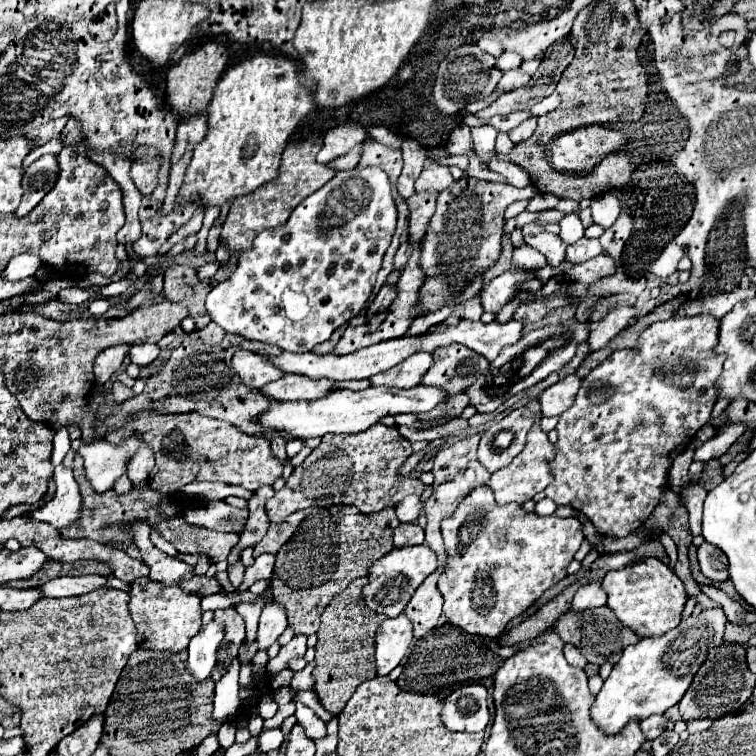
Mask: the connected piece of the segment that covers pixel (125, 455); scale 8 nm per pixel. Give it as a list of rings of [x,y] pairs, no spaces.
[[[129,437],[121,445],[113,445],[107,439],[95,439],[93,443],[81,443],[79,455],[83,457],[87,481],[95,493],[111,491],[115,481],[127,473],[127,465],[135,451],[139,451],[143,437]]]

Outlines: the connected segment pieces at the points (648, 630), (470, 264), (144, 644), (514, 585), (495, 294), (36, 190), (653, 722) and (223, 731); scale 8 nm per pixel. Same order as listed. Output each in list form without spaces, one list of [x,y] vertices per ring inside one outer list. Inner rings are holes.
[[[655,557],[641,559],[619,571],[609,571],[603,577],[601,587],[607,591],[607,607],[625,627],[635,631],[639,637],[659,637],[669,629],[675,629],[687,603],[681,579]]]
[[[461,177],[457,181],[453,181],[447,189],[443,189],[437,197],[437,209],[435,215],[429,221],[429,227],[425,231],[425,237],[421,239],[421,271],[425,273],[425,281],[419,287],[419,299],[415,303],[415,317],[425,317],[445,305],[449,305],[451,301],[455,301],[463,289],[479,275],[483,275],[487,271],[487,267],[491,267],[499,255],[501,255],[501,237],[503,237],[503,213],[505,209],[511,205],[511,201],[522,199],[530,199],[538,194],[538,190],[534,185],[524,188],[516,188],[509,184],[492,183],[475,177]]]
[[[141,577],[133,583],[129,583],[129,615],[135,621],[137,627],[137,641],[141,649],[151,651],[183,651],[187,649],[191,637],[195,637],[201,629],[201,597],[193,593],[183,593],[179,585],[163,587],[149,577]]]
[[[481,485],[477,489],[473,489],[457,507],[457,511],[447,517],[443,523],[441,523],[441,533],[443,533],[443,541],[445,541],[445,551],[447,551],[447,567],[445,567],[445,575],[441,575],[439,579],[439,591],[441,595],[445,597],[445,603],[443,603],[443,613],[445,617],[449,619],[449,623],[453,623],[455,627],[471,633],[471,635],[483,635],[483,637],[497,637],[503,633],[505,625],[513,619],[513,617],[519,617],[535,599],[539,599],[543,595],[545,589],[553,587],[555,583],[559,583],[561,579],[567,577],[567,565],[573,561],[573,555],[575,551],[579,549],[581,541],[583,541],[583,531],[581,531],[581,523],[575,519],[575,517],[567,517],[567,519],[561,519],[557,515],[549,515],[549,517],[539,517],[535,513],[525,513],[521,509],[521,505],[517,503],[509,503],[509,505],[503,505],[499,507],[495,501],[493,501],[493,495],[491,495],[491,489]]]
[[[549,265],[543,267],[541,271],[527,271],[527,269],[509,269],[503,275],[495,277],[487,287],[481,289],[481,305],[489,313],[499,313],[519,291],[523,281],[531,281],[533,277],[539,277],[541,283],[547,283],[551,279],[551,269]]]
[[[43,155],[29,165],[29,169],[23,175],[23,197],[21,205],[15,211],[17,217],[25,217],[45,197],[45,193],[55,183],[55,175],[55,155]]]
[[[653,715],[653,717],[643,719],[639,725],[641,725],[641,731],[643,731],[645,739],[657,739],[665,731],[667,723],[669,721],[663,715]]]
[[[225,722],[218,732],[218,740],[221,747],[228,749],[235,743],[236,727],[232,722]]]

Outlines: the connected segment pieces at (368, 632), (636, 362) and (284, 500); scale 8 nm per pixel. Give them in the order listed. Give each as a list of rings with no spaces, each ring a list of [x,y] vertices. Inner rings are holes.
[[[367,577],[355,579],[347,591],[341,591],[331,605],[321,615],[321,627],[317,631],[317,645],[315,645],[315,693],[321,705],[331,713],[337,715],[343,711],[345,703],[351,699],[355,687],[371,677],[377,675],[375,667],[375,633],[379,625],[387,619],[387,615],[375,613],[367,607],[363,599],[363,587],[367,585]]]
[[[675,315],[673,319],[667,321],[657,321],[651,327],[647,327],[643,331],[643,337],[639,337],[637,347],[633,349],[621,349],[621,351],[613,351],[611,357],[607,357],[603,363],[599,363],[583,381],[581,387],[575,395],[573,405],[559,417],[557,423],[557,433],[559,433],[559,441],[555,443],[555,459],[553,459],[553,483],[545,489],[545,497],[553,499],[557,505],[571,505],[573,509],[577,509],[579,513],[583,513],[597,529],[599,535],[603,537],[625,537],[629,535],[629,531],[639,529],[645,519],[653,513],[655,505],[659,503],[659,493],[665,489],[667,485],[667,475],[669,475],[669,467],[673,463],[673,459],[689,445],[689,441],[693,439],[693,435],[697,433],[699,427],[703,427],[709,421],[711,409],[715,405],[715,381],[721,375],[721,367],[723,367],[723,355],[715,355],[713,347],[717,343],[717,327],[719,321],[713,319],[711,315],[695,315],[695,317],[679,317]]]
[[[375,423],[367,431],[361,431],[361,433],[323,435],[321,445],[315,447],[311,451],[311,455],[291,473],[285,487],[281,491],[277,491],[273,495],[273,499],[267,501],[267,505],[265,505],[267,517],[273,523],[281,523],[293,511],[307,509],[307,507],[329,507],[329,505],[337,505],[337,503],[355,505],[361,513],[381,511],[387,503],[397,503],[397,499],[403,497],[403,493],[407,493],[407,481],[409,479],[399,475],[399,467],[407,461],[407,457],[411,453],[413,453],[411,443],[407,439],[403,439],[397,433],[397,429],[381,425],[381,423]]]

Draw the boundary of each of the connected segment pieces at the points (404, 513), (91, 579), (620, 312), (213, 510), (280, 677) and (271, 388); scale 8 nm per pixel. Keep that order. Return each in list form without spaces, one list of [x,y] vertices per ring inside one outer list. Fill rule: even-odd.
[[[407,495],[397,505],[395,513],[397,513],[397,519],[401,523],[415,523],[419,519],[419,515],[423,513],[423,503],[421,503],[421,499],[417,495]]]
[[[85,575],[85,577],[57,577],[45,581],[39,591],[41,597],[71,597],[71,595],[83,595],[93,589],[99,589],[105,585],[105,577],[101,575]]]
[[[617,305],[615,309],[611,309],[609,315],[597,323],[597,331],[591,331],[591,335],[589,335],[589,347],[593,351],[605,347],[627,325],[627,321],[635,313],[637,311],[633,307],[627,307],[627,305]]]
[[[209,501],[203,507],[187,509],[185,519],[191,525],[203,525],[203,527],[209,527],[209,529],[215,529],[215,531],[243,533],[245,523],[249,519],[249,511],[231,507],[225,501]]]
[[[288,668],[284,669],[283,671],[272,677],[270,686],[273,688],[273,690],[284,686],[290,686],[290,681],[292,680],[293,673],[294,671],[291,671]]]
[[[283,375],[277,381],[263,385],[259,391],[277,401],[311,401],[319,399],[319,395],[327,395],[333,389],[333,381],[329,379],[307,379],[303,375]]]

